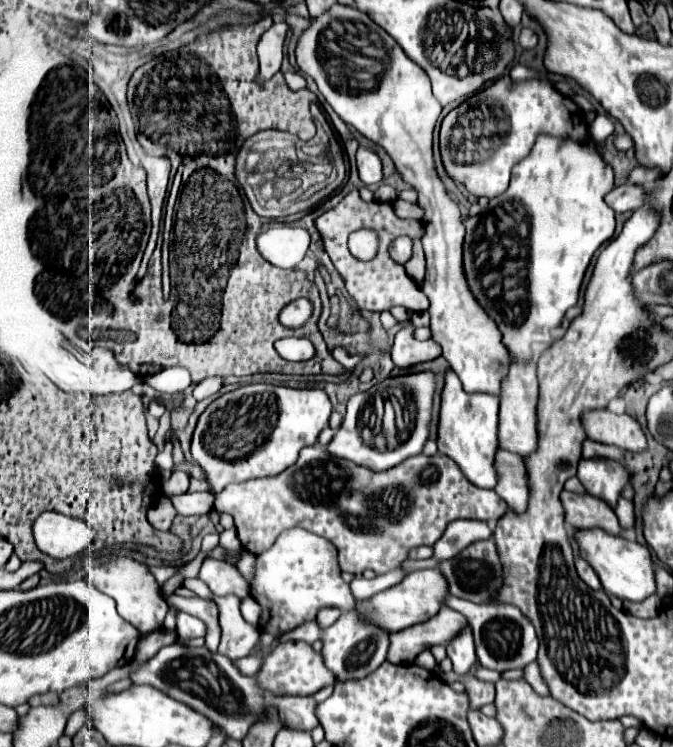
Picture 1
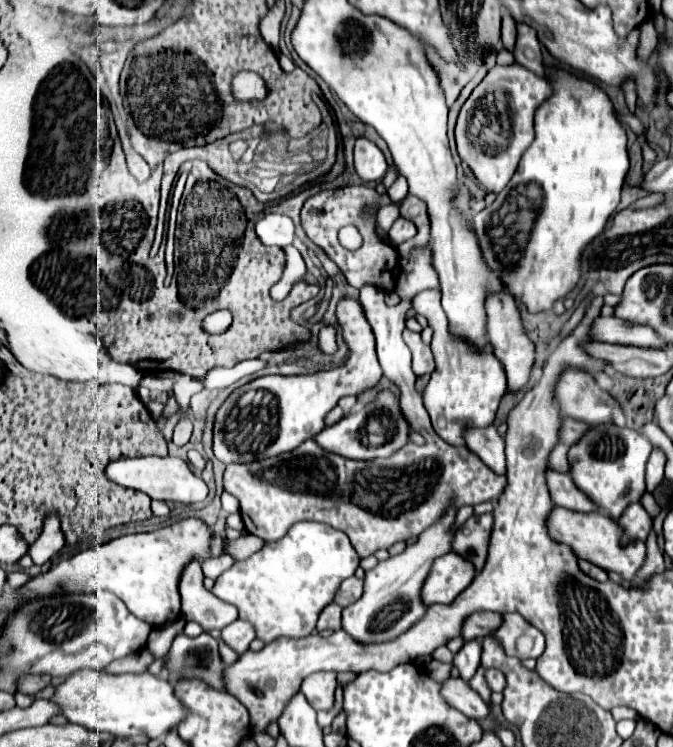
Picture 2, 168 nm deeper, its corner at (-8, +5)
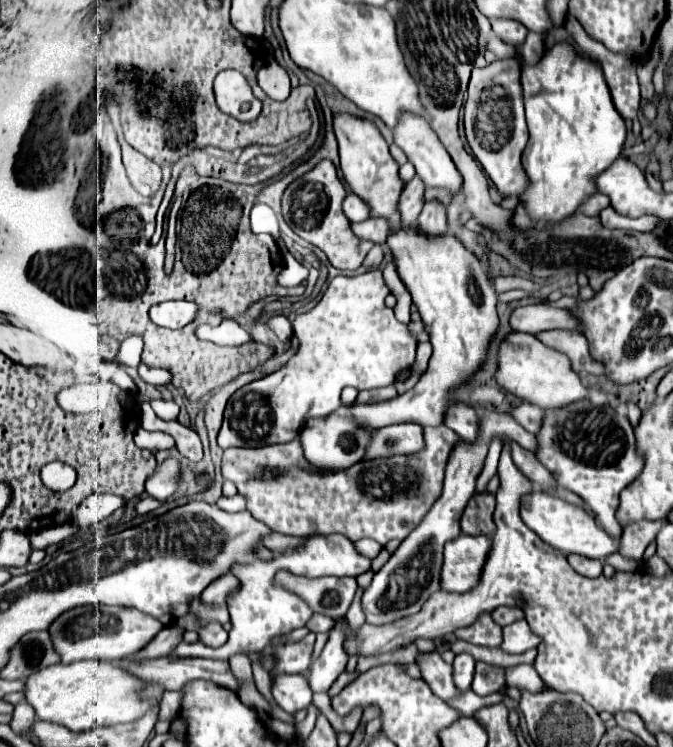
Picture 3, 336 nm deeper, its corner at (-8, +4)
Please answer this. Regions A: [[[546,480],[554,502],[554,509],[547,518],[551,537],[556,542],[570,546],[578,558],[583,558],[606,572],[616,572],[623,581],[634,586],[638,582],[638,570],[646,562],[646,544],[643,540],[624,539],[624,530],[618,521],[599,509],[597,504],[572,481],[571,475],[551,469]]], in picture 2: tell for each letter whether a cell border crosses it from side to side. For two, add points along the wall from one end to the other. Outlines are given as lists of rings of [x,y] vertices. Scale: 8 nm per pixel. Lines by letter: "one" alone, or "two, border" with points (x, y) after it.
A: two, border (554, 505), (560, 505), (573, 511), (589, 512), (599, 510)

